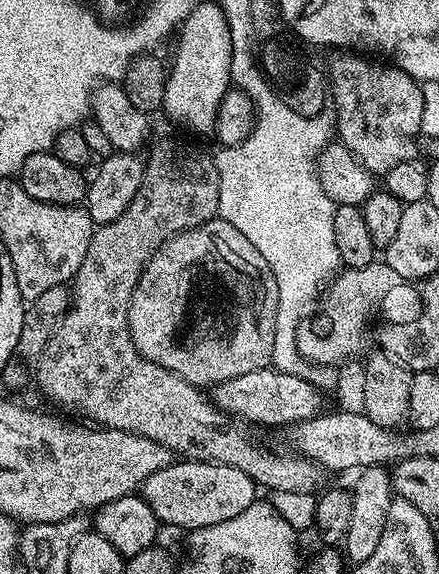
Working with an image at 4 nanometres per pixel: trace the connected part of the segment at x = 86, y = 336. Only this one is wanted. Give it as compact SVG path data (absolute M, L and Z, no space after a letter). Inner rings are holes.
M162 140L151 150L140 190L136 190L136 198L128 202L128 208L120 214L120 218L97 225L94 229L92 242L88 242L88 254L84 254L84 262L80 262L80 270L76 270L72 281L70 311L63 316L48 346L44 346L44 354L40 354L38 359L36 388L38 384L39 390L52 403L83 412L90 419L87 421L103 429L115 428L121 432L147 436L169 448L171 453L185 454L192 460L209 460L211 464L236 466L236 470L244 470L244 474L251 476L255 485L262 487L263 484L271 493L288 491L310 494L318 484L319 465L293 451L269 452L254 437L255 429L250 421L239 420L229 412L217 408L213 399L207 393L206 396L202 393L205 391L199 385L189 384L164 366L144 358L132 342L128 306L132 302L132 294L137 290L136 282L144 266L170 237L215 219L219 215L219 202L220 174L211 153L201 152L182 140Z

